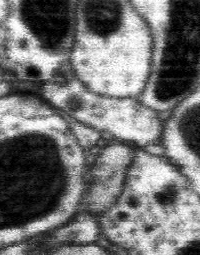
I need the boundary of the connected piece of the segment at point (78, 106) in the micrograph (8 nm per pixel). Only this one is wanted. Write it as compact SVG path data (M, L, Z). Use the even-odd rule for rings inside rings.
M75 79L66 83L44 81L41 83L41 99L51 104L63 114L68 114L79 122L98 130L107 131L113 139L129 141L142 148L150 143L159 143L163 134L165 119L159 117L160 112L139 103L137 97L113 97L97 94L85 87L85 83Z

